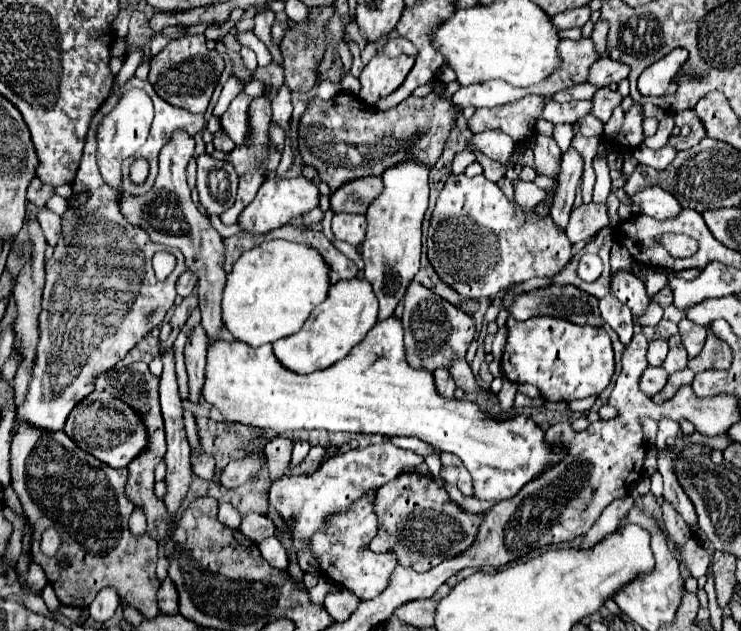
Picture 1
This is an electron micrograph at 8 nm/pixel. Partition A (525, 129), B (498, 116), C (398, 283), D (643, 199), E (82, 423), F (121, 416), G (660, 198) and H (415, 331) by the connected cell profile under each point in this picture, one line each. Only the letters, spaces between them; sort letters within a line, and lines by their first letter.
A B
C
D G
E F
H

